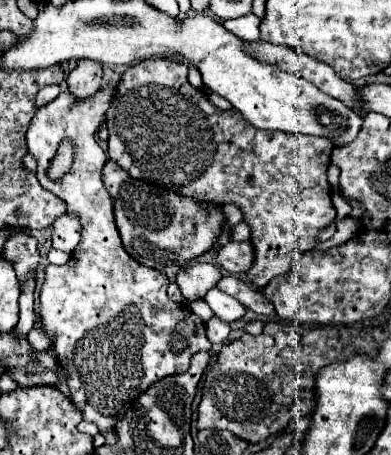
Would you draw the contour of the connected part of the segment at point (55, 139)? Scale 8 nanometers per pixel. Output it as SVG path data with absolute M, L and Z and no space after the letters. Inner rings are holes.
M102 88L98 90L88 102L76 102L70 94L62 92L56 100L52 100L48 106L42 106L36 110L30 128L26 132L28 152L36 158L38 170L36 176L40 184L54 192L58 198L62 198L68 204L68 212L74 212L80 216L82 222L82 242L74 250L72 258L64 266L48 266L46 268L46 280L40 290L40 316L44 322L44 330L54 338L54 350L58 354L60 372L66 376L66 382L70 386L72 402L80 408L84 414L84 420L94 422L102 434L112 432L116 424L116 414L122 414L126 406L134 398L140 396L142 390L146 390L150 384L164 376L180 374L190 368L190 358L194 352L210 350L212 344L206 338L206 326L204 320L198 318L186 304L172 302L166 296L168 278L160 274L158 270L150 270L138 262L134 262L118 238L118 230L114 224L114 200L110 198L104 182L102 182L102 166L106 162L106 152L96 142L96 130L106 120L106 110L110 106L110 100L114 96L114 90ZM62 138L72 140L74 146L74 162L70 172L62 180L50 180L48 168L56 156L56 150L62 142ZM172 332L180 332L188 346L182 354L170 352L170 338Z

